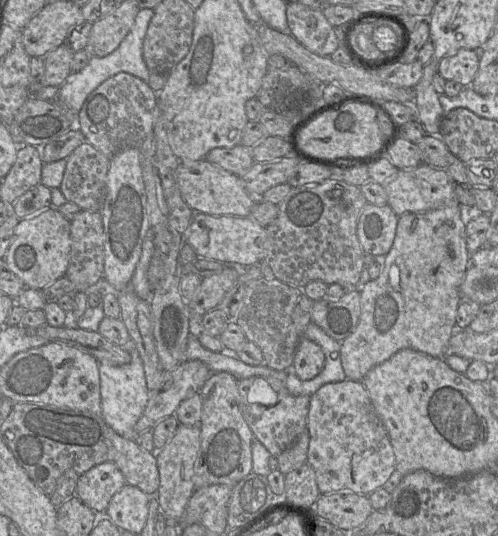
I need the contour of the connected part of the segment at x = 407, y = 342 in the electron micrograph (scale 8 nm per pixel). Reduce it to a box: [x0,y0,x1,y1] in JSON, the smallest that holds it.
[339,204,470,381]

